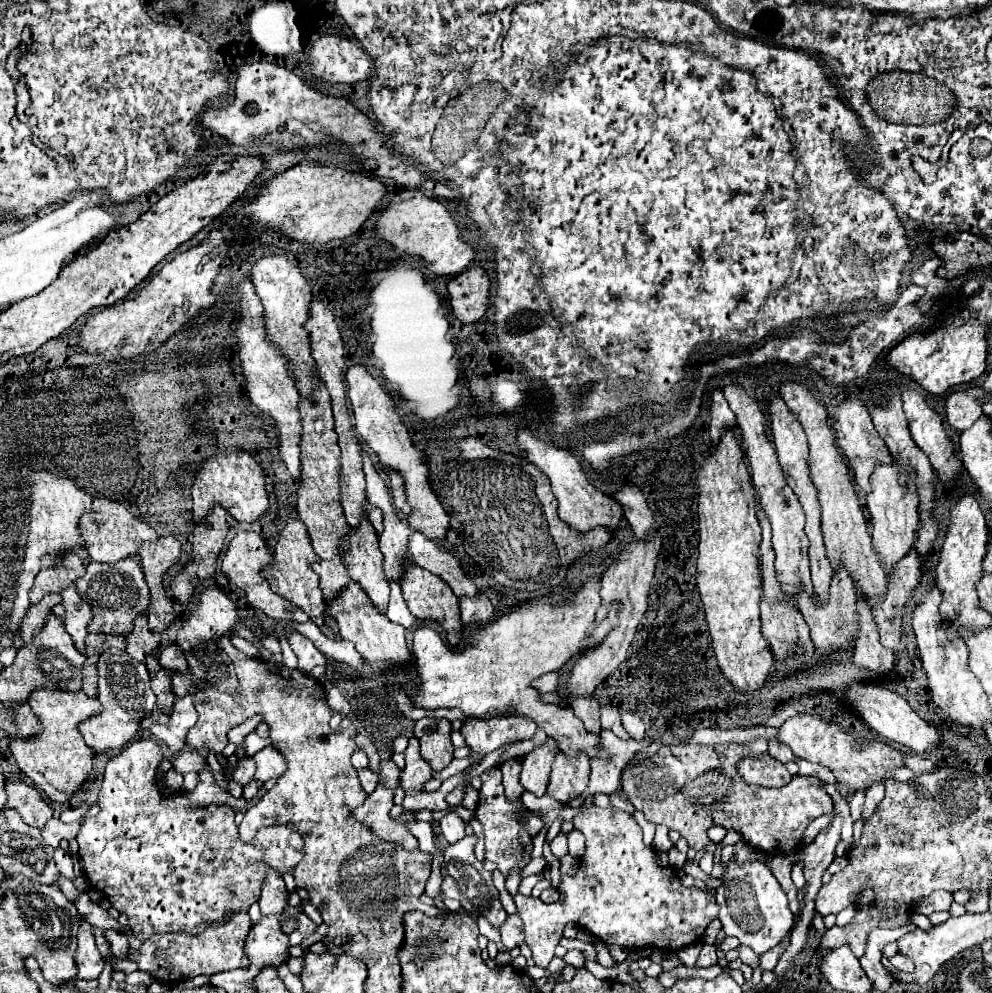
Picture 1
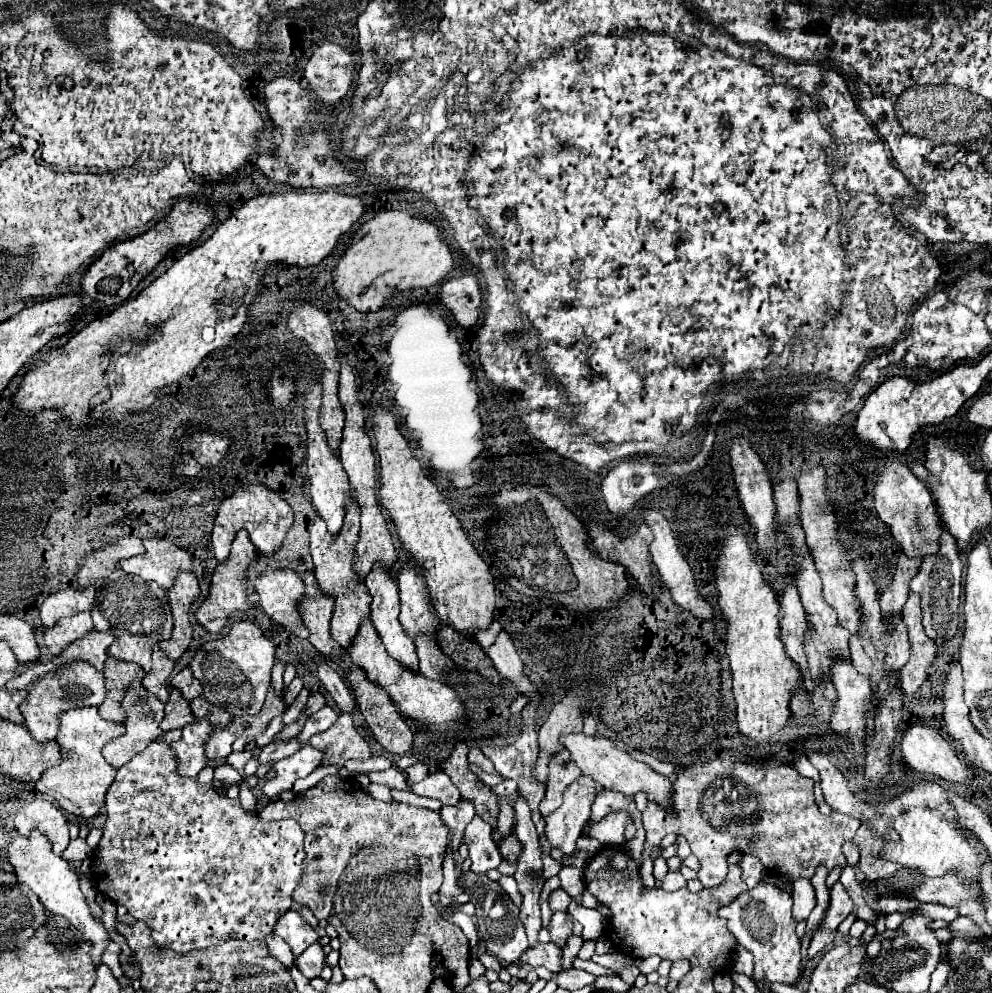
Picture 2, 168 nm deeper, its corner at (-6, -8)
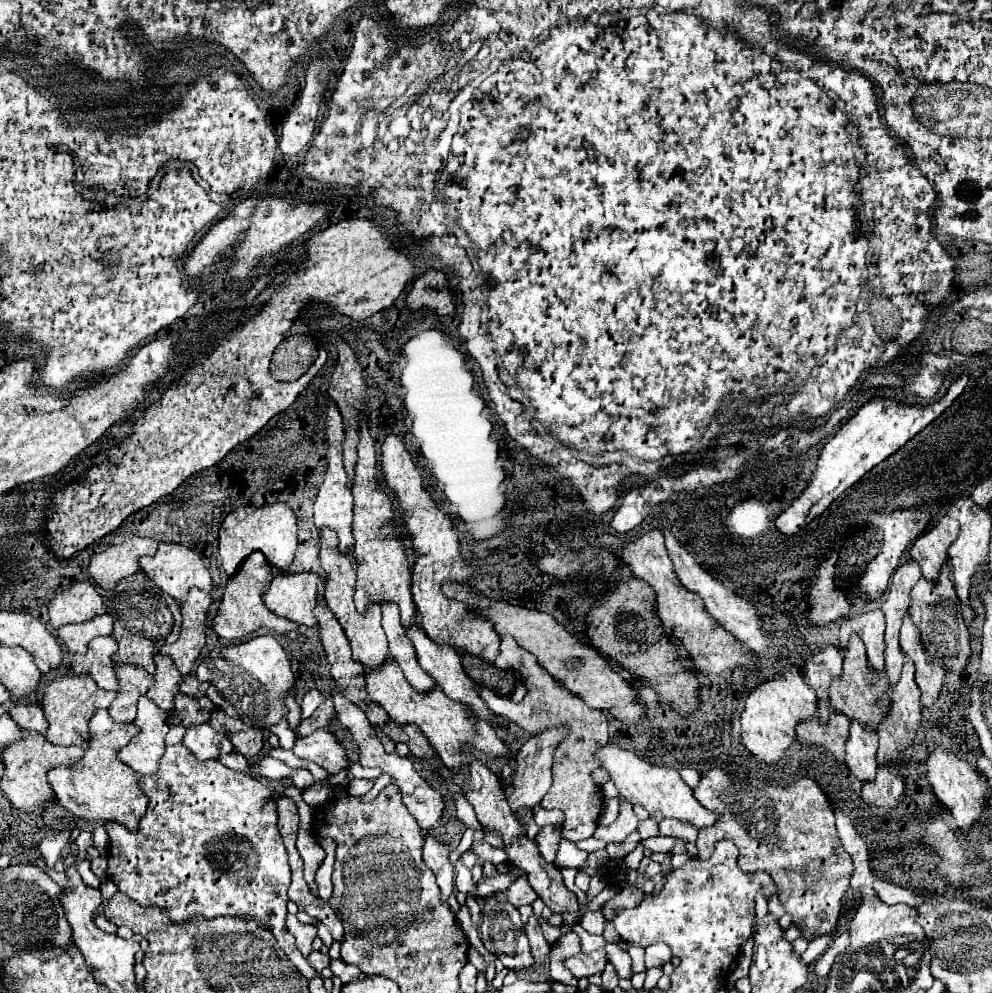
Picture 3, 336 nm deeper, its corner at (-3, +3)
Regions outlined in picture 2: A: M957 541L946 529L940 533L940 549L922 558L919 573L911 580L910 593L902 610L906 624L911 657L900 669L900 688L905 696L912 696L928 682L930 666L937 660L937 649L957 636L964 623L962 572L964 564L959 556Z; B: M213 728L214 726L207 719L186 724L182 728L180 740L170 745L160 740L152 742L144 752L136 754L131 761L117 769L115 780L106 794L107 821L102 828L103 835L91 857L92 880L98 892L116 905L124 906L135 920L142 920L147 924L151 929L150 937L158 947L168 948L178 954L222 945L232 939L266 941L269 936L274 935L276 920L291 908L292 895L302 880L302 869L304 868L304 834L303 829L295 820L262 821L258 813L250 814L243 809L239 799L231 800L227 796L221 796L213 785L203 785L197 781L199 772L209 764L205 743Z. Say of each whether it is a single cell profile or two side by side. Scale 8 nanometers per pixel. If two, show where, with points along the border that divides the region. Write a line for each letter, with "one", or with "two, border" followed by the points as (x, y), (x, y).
A: two, border (910, 593), (914, 592), (920, 597), (922, 627), (926, 635), (937, 647)
B: two, border (170, 744), (170, 748), (177, 760), (177, 771), (181, 775), (196, 777)

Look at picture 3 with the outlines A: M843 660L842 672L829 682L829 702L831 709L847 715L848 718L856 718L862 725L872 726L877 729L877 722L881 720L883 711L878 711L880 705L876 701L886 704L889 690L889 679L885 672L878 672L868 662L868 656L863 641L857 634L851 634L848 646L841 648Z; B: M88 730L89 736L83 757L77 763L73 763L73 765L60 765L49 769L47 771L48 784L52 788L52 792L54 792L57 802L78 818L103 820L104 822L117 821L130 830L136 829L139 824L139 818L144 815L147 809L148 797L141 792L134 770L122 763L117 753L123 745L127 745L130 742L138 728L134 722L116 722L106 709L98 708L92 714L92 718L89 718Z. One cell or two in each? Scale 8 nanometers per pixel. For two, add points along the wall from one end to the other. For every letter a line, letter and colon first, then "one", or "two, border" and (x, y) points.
A: one
B: one

